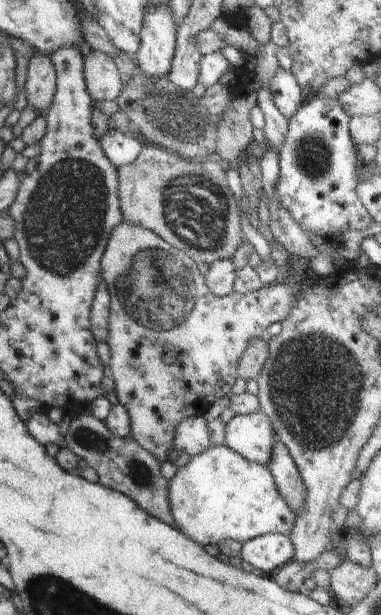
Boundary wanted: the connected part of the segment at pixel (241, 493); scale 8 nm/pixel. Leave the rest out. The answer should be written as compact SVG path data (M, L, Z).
M213 444L203 454L191 457L185 466L177 468L176 474L167 481L167 488L169 488L169 506L177 528L185 536L203 546L219 544L225 540L243 544L247 540L273 533L289 536L297 520L297 514L279 494L268 466L247 462L243 456L239 456L237 452L224 445Z

